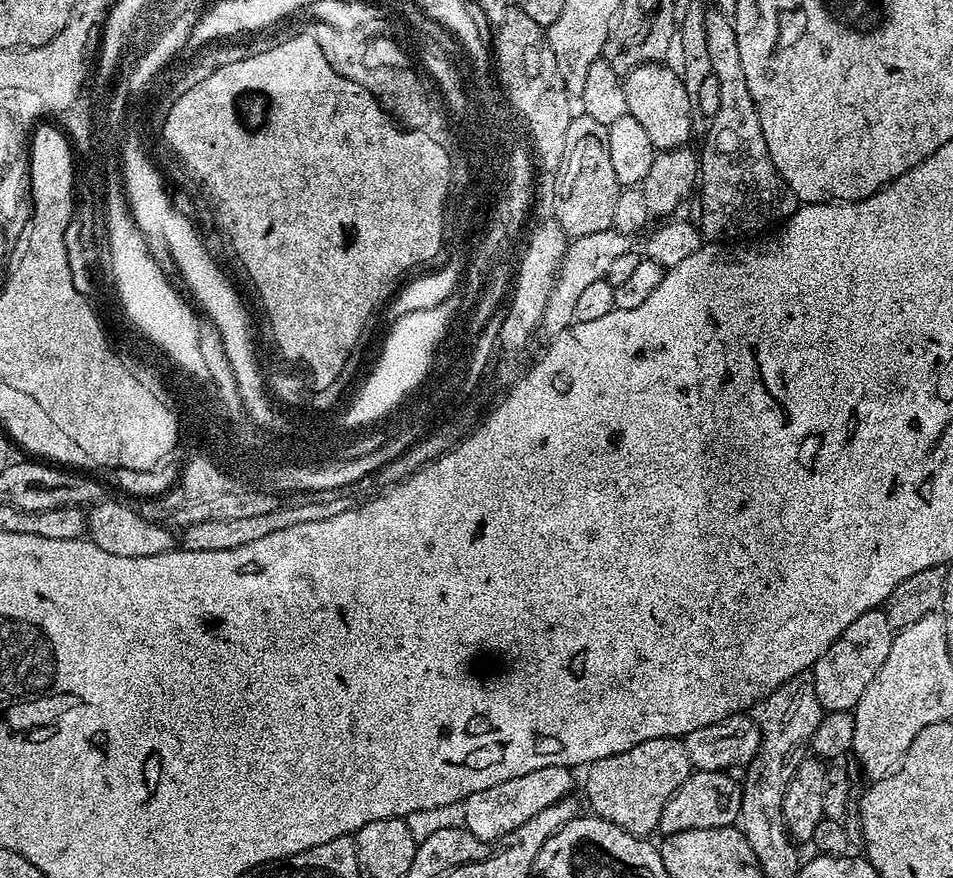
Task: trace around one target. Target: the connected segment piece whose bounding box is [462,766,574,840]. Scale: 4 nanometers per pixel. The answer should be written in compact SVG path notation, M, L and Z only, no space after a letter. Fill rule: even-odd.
M542 766L542 770L530 770L522 778L510 778L510 782L498 782L498 786L489 786L487 790L474 790L462 801L464 805L463 828L479 840L497 840L510 830L530 822L534 814L554 806L554 802L569 799L572 793L573 769L562 766Z

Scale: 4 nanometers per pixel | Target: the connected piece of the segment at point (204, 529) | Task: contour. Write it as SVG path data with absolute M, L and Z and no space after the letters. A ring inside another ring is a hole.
M336 494L333 500L308 500L305 504L288 504L277 506L270 514L258 514L258 518L214 518L206 522L194 522L183 529L178 536L178 544L185 552L190 550L234 550L238 546L246 546L258 538L266 538L266 534L274 534L274 530L284 530L286 526L298 526L301 522L320 522L322 518L334 518L334 514L342 514L350 507L350 500Z

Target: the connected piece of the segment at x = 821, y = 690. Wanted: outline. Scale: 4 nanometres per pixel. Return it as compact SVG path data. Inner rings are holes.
M880 608L862 614L862 618L850 622L846 630L818 658L818 662L810 669L814 682L814 690L818 693L818 702L825 712L852 712L858 698L862 698L866 686L874 682L874 674L882 670L882 662L886 662L886 654L890 654L890 646L894 629L886 614Z

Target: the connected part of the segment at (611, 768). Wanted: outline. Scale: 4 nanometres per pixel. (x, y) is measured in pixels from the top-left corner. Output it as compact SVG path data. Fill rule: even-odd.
M650 738L646 742L638 742L638 746L630 746L630 750L622 750L622 754L610 754L610 758L598 758L593 764L587 765L584 776L584 792L588 795L588 804L595 815L601 816L606 822L614 822L626 834L634 834L645 838L651 837L659 829L662 810L666 802L686 782L686 778L693 772L690 758L686 754L683 739Z

